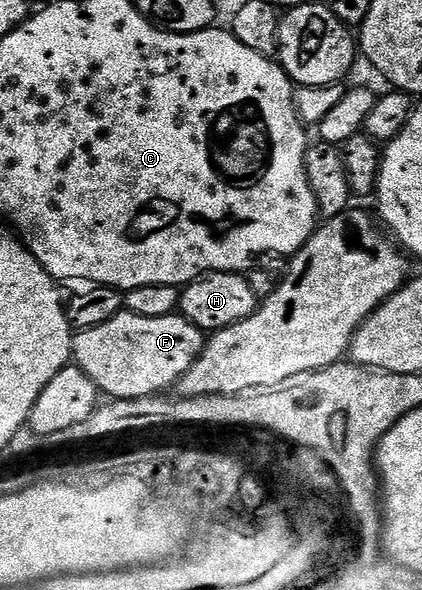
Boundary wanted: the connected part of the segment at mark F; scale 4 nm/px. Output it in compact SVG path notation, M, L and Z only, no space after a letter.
M121 310L114 318L93 328L75 333L72 354L75 367L81 368L94 381L105 397L133 400L155 396L175 385L200 357L206 343L205 333L198 326L173 314L162 318L142 318Z

